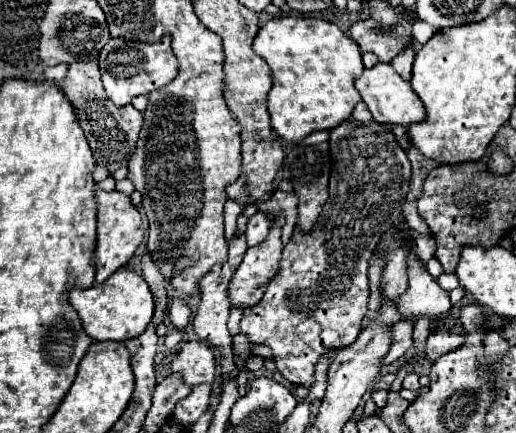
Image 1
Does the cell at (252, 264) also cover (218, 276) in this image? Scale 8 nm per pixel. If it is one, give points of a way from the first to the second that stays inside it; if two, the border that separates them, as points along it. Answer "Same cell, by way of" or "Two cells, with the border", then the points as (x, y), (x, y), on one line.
Two cells, with the border (231, 305), (227, 289), (229, 289), (231, 279), (234, 277), (235, 271), (240, 267), (249, 248)

